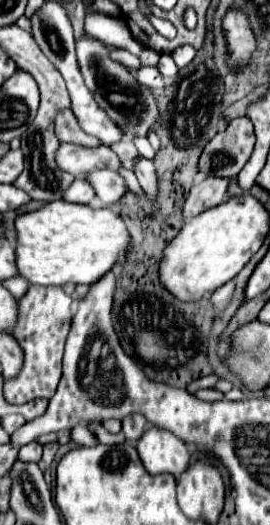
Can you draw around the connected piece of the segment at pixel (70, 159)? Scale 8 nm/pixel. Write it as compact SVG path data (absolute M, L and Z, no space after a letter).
M61 143L57 151L57 165L75 177L85 177L97 169L119 171L123 167L119 157L105 145L89 149L73 143Z

